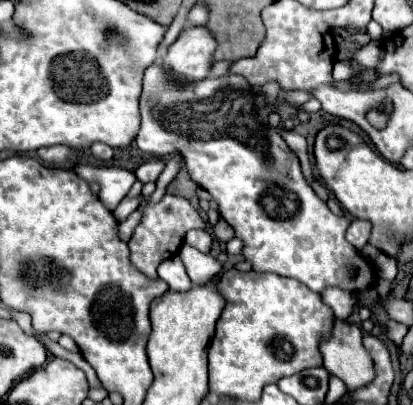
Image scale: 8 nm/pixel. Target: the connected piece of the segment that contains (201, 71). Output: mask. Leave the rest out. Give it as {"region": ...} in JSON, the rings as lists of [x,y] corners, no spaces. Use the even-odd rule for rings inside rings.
{"region":[[[186,28],[164,56],[164,68],[182,80],[204,80],[210,74],[216,40],[208,28]]]}

